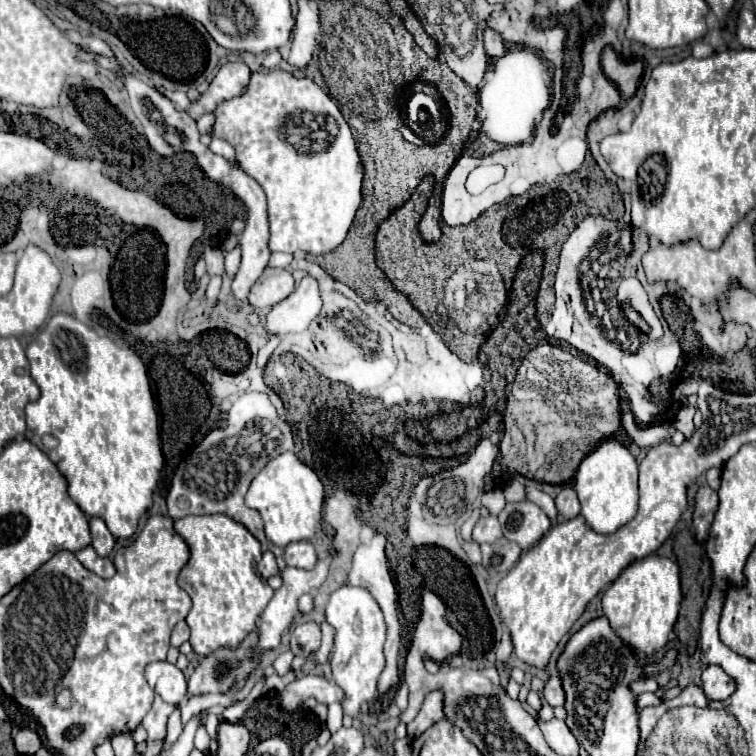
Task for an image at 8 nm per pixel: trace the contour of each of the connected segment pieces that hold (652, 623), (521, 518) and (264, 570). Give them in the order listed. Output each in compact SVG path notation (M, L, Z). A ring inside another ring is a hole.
M649 554L627 564L623 572L607 586L603 592L603 612L623 642L627 642L639 656L653 656L669 642L682 597L679 566L667 556Z
M507 502L499 514L503 536L519 542L523 550L533 546L551 528L549 516L533 502Z
M267 550L261 558L261 562L257 564L257 570L263 578L271 578L271 576L277 576L279 574L279 568L277 568L277 562L275 562L275 556Z

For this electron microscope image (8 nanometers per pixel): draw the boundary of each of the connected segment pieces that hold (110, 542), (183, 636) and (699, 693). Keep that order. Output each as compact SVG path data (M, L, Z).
M91 516L89 526L91 526L91 536L93 536L93 548L95 548L95 552L99 556L109 556L113 546L115 546L115 538L109 532L109 528L105 526L105 522L101 518L97 518L97 516Z
M181 620L175 628L173 628L173 632L171 632L171 646L175 646L175 648L179 648L183 642L187 642L189 640L189 624L185 622L185 620Z
M691 686L691 692L689 692L689 688L685 688L683 694L681 694L677 700L683 700L683 698L687 698L689 704L695 704L695 706L713 706L713 702L711 702L711 700L703 694L703 690L697 688L697 686Z

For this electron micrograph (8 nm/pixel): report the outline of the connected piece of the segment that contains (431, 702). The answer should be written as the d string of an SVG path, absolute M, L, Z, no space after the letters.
M437 688L437 690L431 690L425 700L423 700L423 706L419 710L419 714L415 716L413 722L407 724L407 734L409 738L417 738L423 730L427 730L427 726L435 724L439 718L443 718L443 692Z

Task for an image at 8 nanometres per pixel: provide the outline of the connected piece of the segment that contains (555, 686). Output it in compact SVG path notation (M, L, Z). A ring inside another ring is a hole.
M553 674L547 678L545 686L543 686L543 698L549 702L549 706L563 706L565 698L563 698L563 688L561 688L561 682L559 678Z

